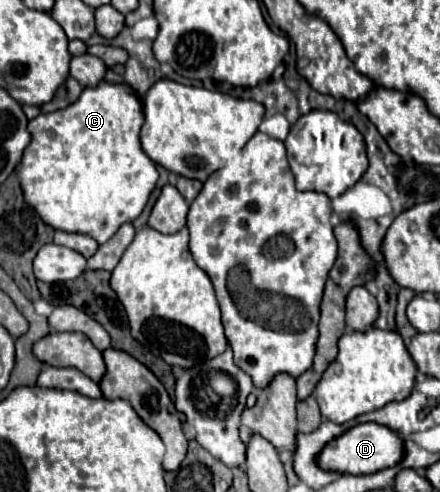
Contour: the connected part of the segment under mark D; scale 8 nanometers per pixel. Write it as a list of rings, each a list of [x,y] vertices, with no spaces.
[[[360,423],[354,429],[346,431],[342,437],[328,443],[316,461],[326,471],[364,475],[386,467],[394,467],[398,465],[398,459],[402,459],[402,437],[396,431],[378,423]]]

